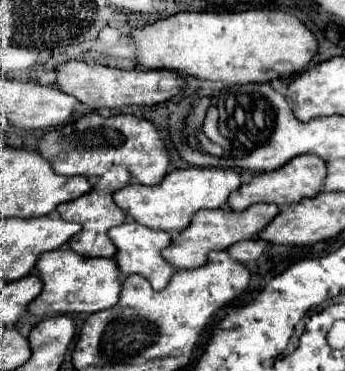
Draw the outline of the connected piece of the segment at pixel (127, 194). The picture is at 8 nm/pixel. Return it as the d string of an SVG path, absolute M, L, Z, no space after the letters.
M186 167L186 169L174 169L170 171L158 185L146 187L146 185L128 185L118 189L112 197L114 203L126 211L136 223L152 227L152 229L164 229L168 233L178 233L184 227L188 227L192 215L198 209L220 209L226 205L228 195L240 187L242 179L232 169L212 169L212 167Z

